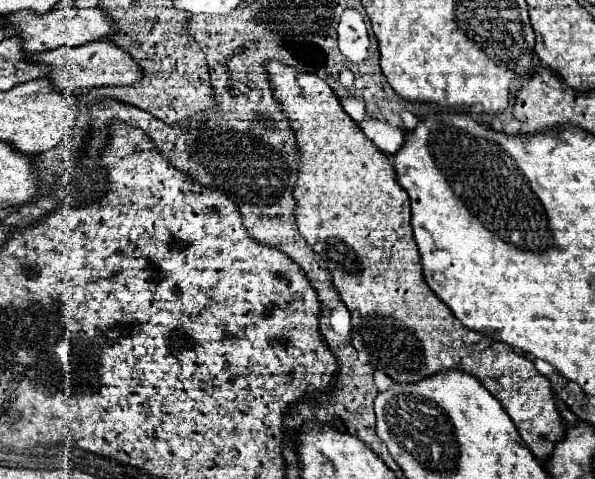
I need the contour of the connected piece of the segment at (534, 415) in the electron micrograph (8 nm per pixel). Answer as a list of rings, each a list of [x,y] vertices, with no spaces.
[[[264,62],[264,68],[270,76],[272,96],[288,118],[290,128],[296,132],[296,162],[300,164],[296,188],[292,192],[296,200],[296,226],[312,250],[320,254],[320,258],[326,258],[324,264],[328,272],[332,272],[332,282],[352,318],[350,344],[358,352],[364,352],[368,362],[376,370],[388,374],[394,382],[420,382],[436,372],[452,368],[476,376],[484,388],[500,400],[526,446],[544,462],[554,444],[564,436],[564,424],[552,398],[548,378],[538,374],[530,358],[514,352],[508,344],[466,328],[428,288],[420,272],[420,254],[412,238],[410,198],[404,188],[396,184],[396,174],[388,156],[376,148],[342,110],[332,88],[328,88],[328,84],[316,74],[306,74],[304,70],[296,70],[282,62]]]

